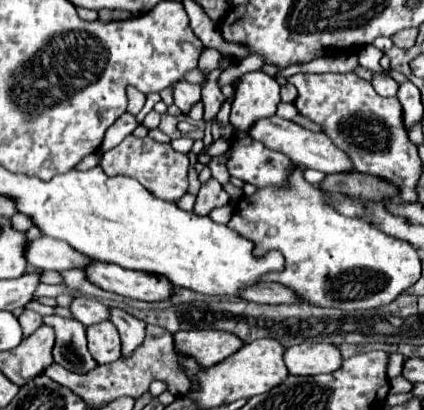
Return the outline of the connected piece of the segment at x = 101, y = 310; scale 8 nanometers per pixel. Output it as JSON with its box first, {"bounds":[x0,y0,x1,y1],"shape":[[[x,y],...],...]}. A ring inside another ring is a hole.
{"bounds":[69,298,109,326],"shape":[[[73,298],[69,310],[71,310],[73,318],[83,322],[85,326],[91,326],[91,324],[97,324],[97,322],[103,322],[109,318],[107,306],[93,298]]]}

